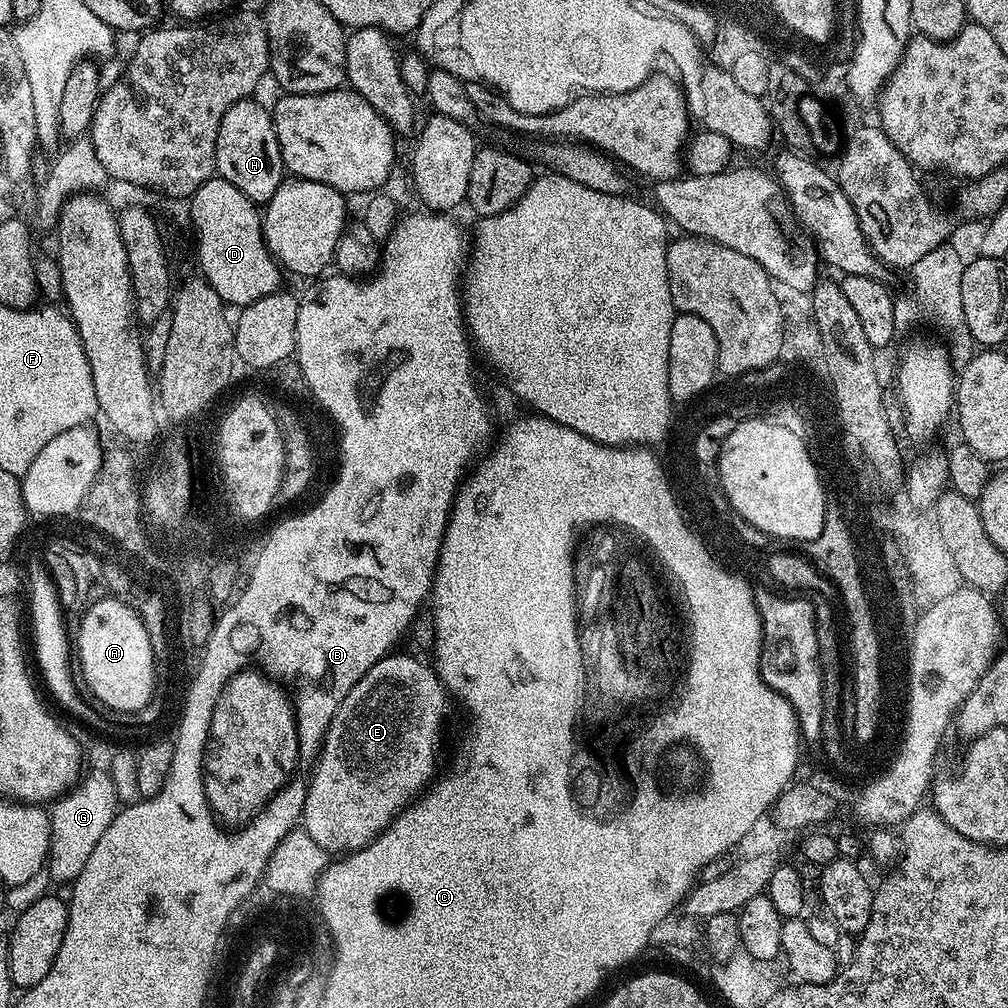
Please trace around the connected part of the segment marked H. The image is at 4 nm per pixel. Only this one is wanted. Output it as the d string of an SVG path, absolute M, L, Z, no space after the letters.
M256 98L239 100L230 106L230 110L226 110L222 126L218 126L216 172L258 206L267 204L274 190L278 190L285 180L286 169L272 125L272 113L267 107L263 108Z

